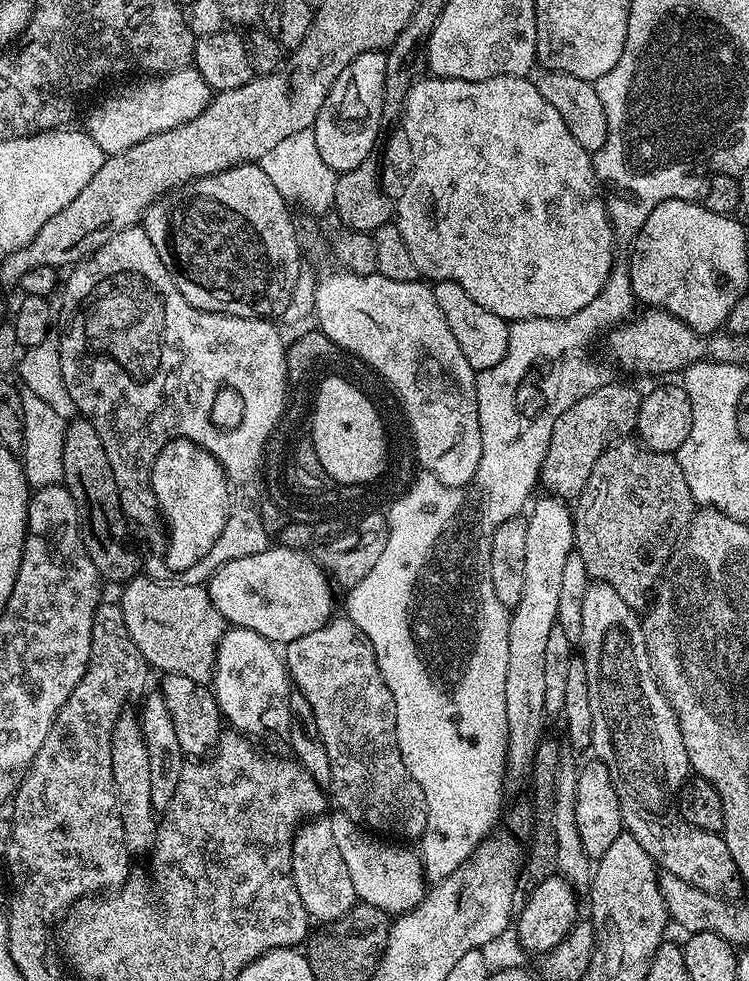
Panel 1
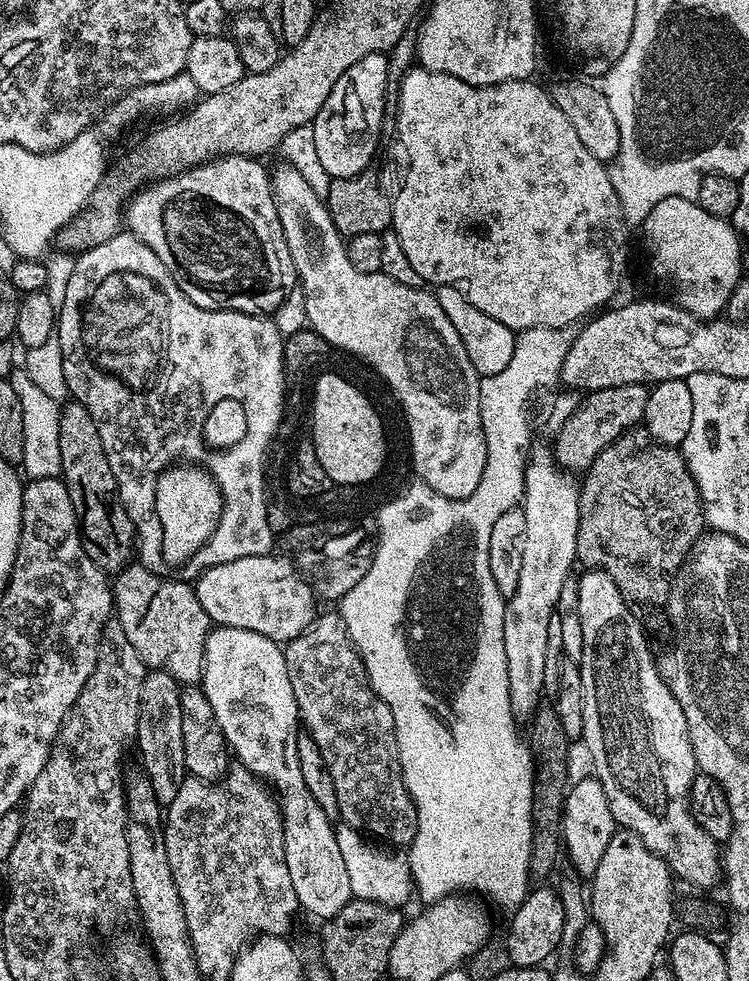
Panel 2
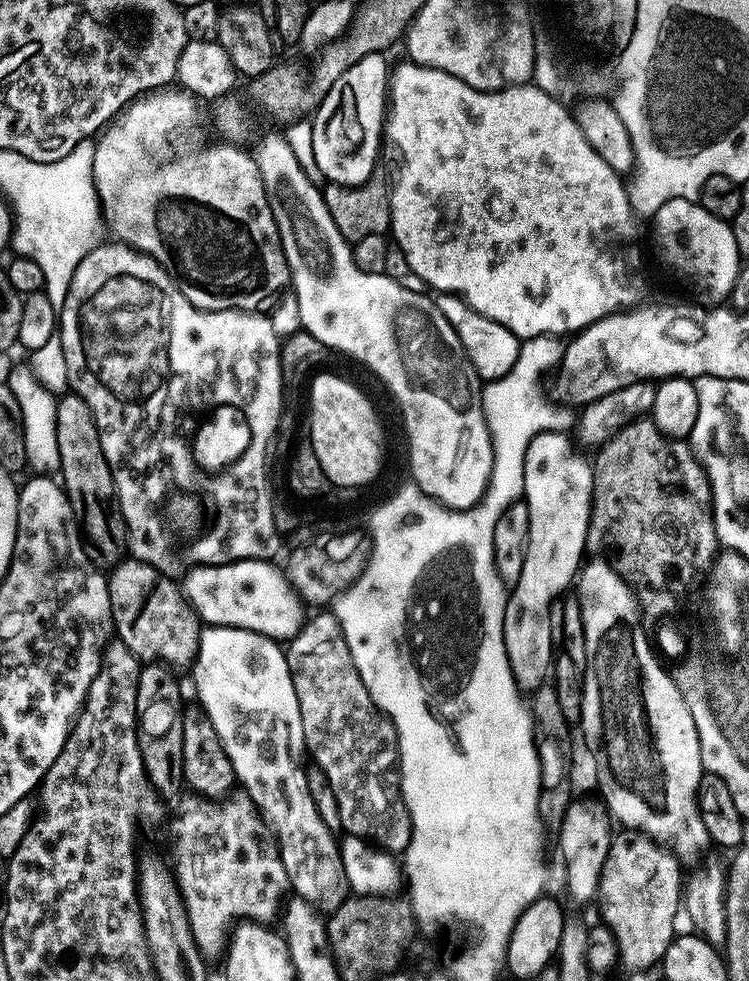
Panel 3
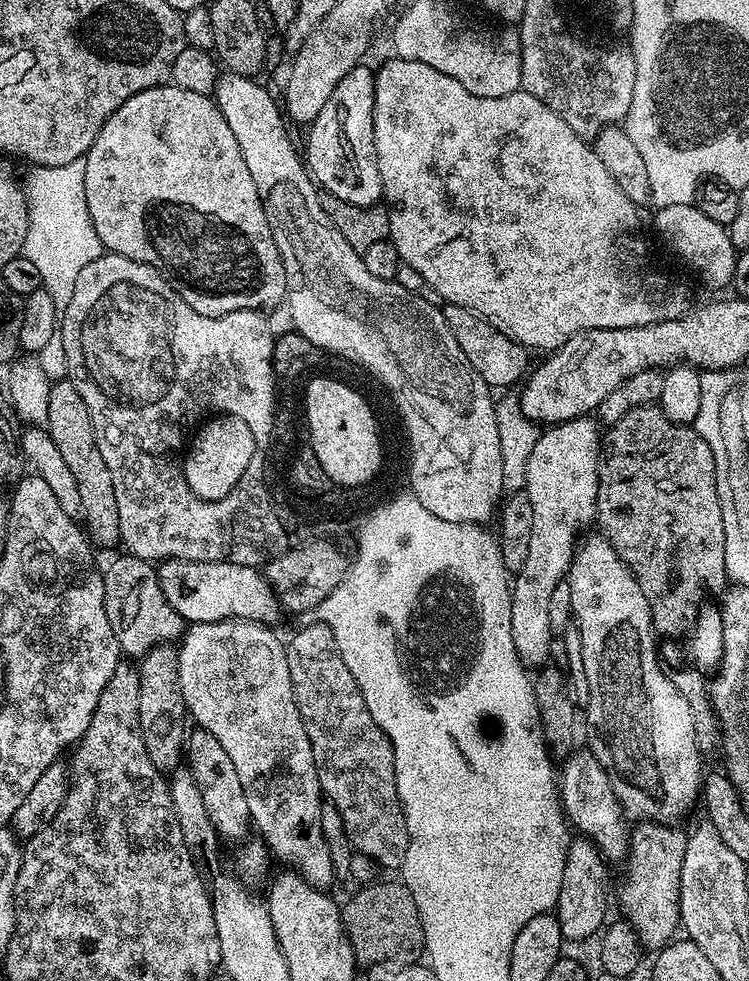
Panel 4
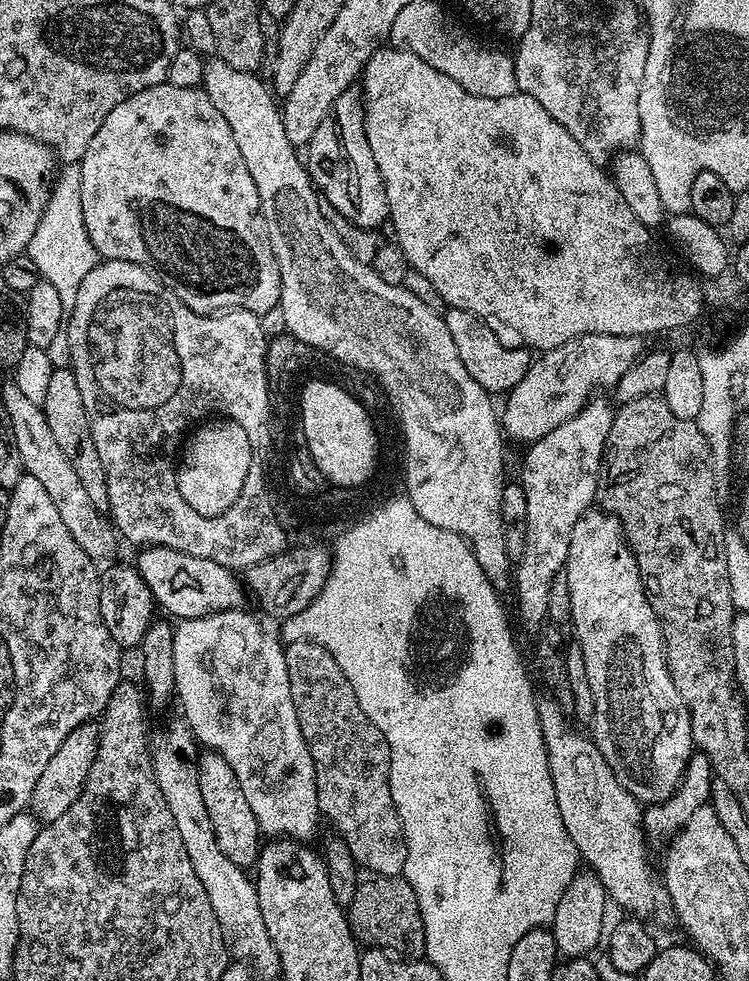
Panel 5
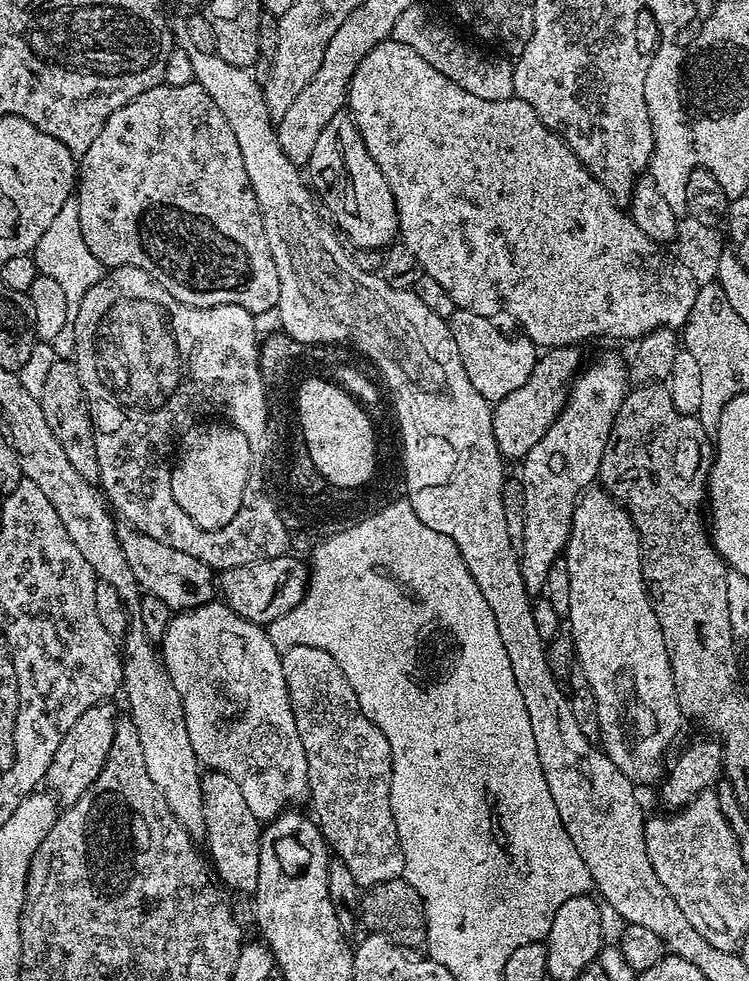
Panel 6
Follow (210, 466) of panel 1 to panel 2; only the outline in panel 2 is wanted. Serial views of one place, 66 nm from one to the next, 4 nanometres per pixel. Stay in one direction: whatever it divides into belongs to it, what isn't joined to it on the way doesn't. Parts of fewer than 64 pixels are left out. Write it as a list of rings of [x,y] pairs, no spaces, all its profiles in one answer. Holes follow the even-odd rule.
[[[174,464],[163,470],[156,479],[155,514],[163,534],[160,553],[165,567],[176,570],[188,563],[212,537],[221,512],[222,494],[207,469],[194,464]]]

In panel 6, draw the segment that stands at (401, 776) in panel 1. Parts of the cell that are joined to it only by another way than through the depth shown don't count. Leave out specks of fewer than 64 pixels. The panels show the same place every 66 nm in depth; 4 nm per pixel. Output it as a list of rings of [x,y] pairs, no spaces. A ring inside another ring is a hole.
[[[294,646],[282,653],[282,674],[286,678],[286,690],[290,698],[290,706],[294,710],[294,726],[298,726],[298,738],[302,738],[302,750],[306,750],[306,762],[308,763],[308,796],[312,800],[311,815],[320,825],[320,832],[324,835],[324,843],[334,853],[335,859],[340,860],[349,867],[350,874],[354,874],[354,882],[358,882],[361,889],[373,888],[378,882],[390,882],[401,879],[404,875],[404,855],[398,838],[398,830],[394,826],[394,810],[390,806],[390,778],[392,777],[392,755],[390,754],[390,742],[386,742],[386,734],[362,714],[362,706],[358,706],[358,694],[354,694],[354,686],[342,674],[342,666],[334,662],[331,651],[324,646]]]

